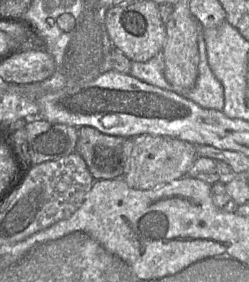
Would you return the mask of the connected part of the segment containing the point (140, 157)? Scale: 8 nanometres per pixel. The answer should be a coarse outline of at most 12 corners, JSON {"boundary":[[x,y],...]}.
{"boundary":[[168,136],[124,142],[129,187],[187,175],[196,146]]}

